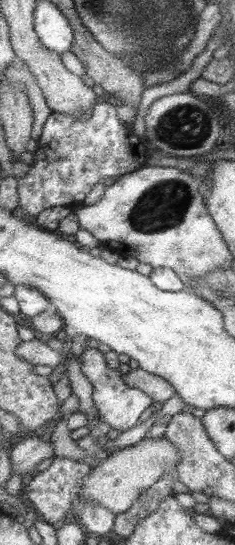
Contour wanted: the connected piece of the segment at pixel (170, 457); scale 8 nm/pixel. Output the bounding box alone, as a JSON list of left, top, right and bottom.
[67,438,182,522]

